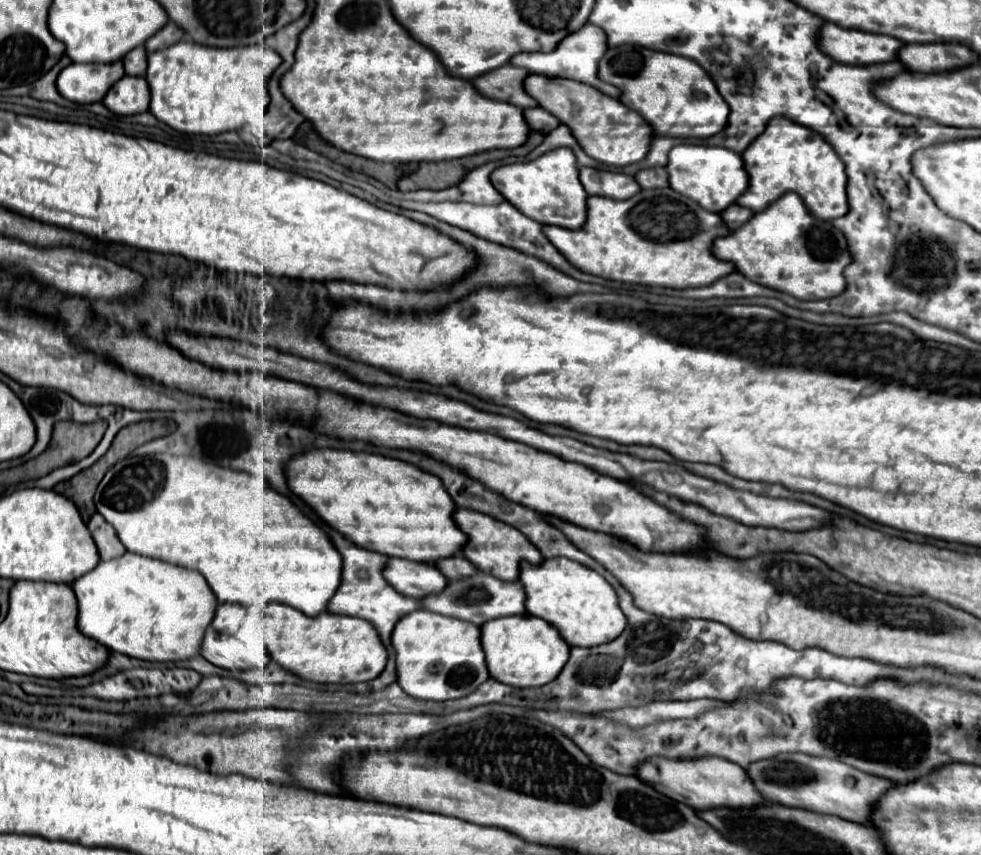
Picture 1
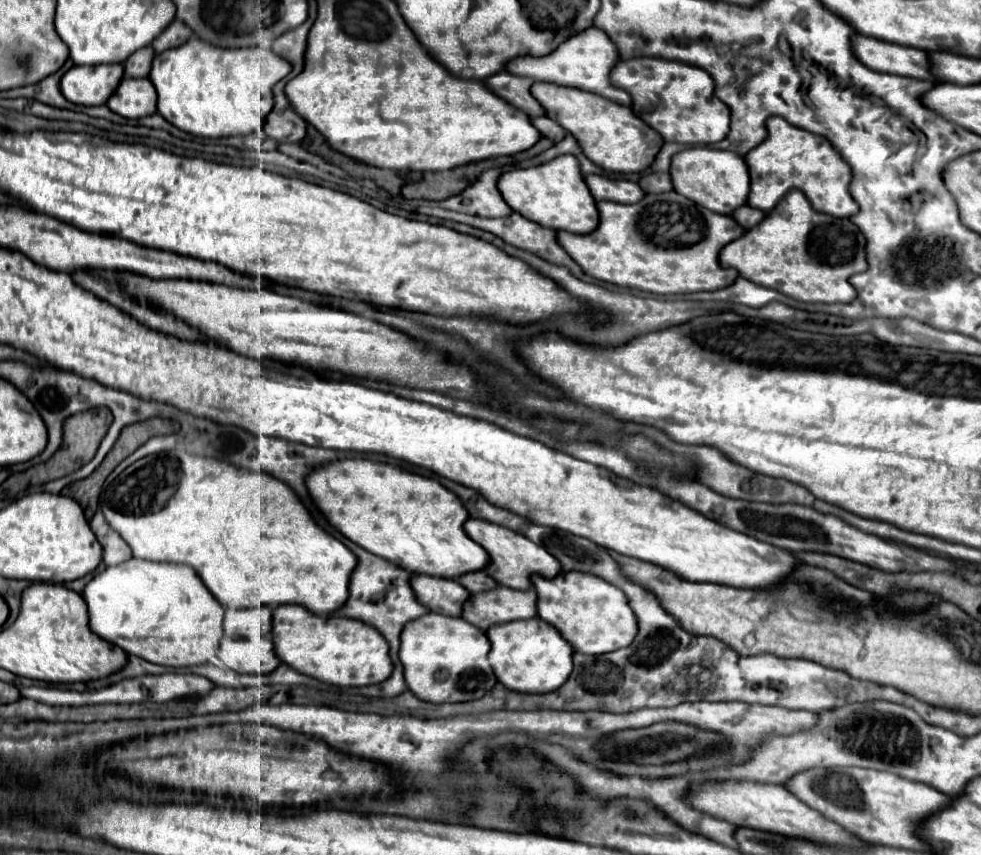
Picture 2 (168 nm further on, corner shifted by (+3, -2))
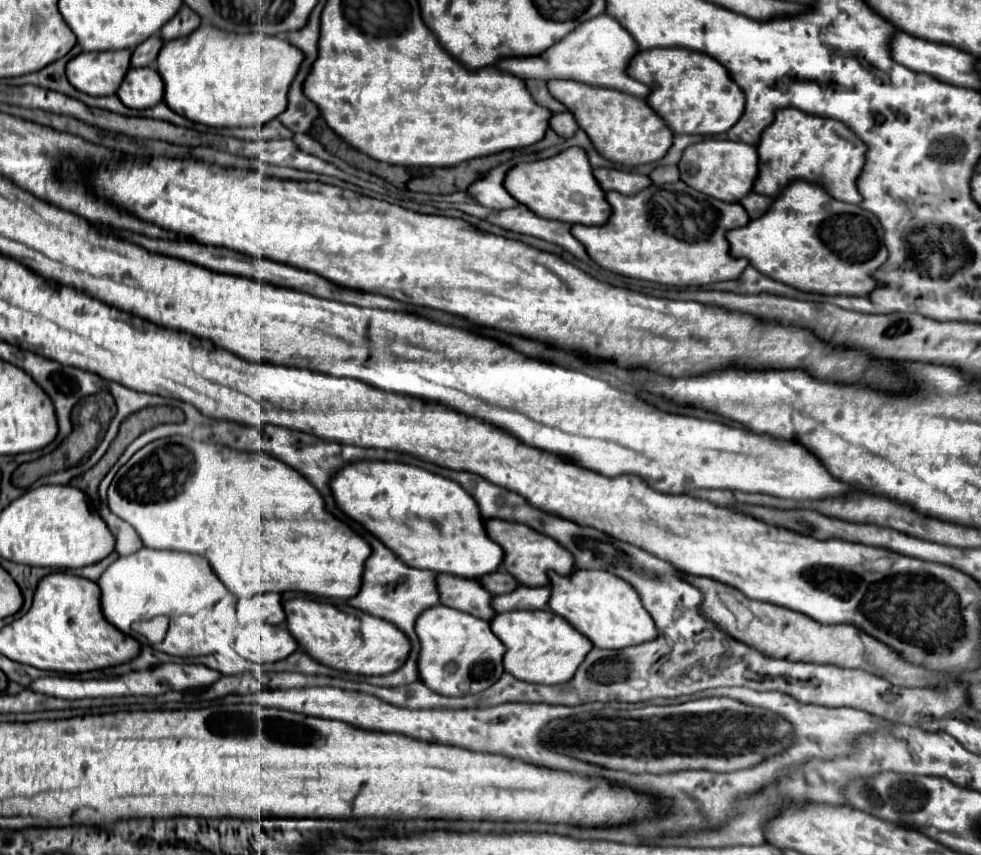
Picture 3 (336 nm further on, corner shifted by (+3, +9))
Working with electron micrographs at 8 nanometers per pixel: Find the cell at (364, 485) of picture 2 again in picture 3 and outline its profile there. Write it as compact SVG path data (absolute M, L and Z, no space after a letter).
M356 462L344 466L332 478L332 492L336 504L366 530L376 534L386 546L392 546L408 566L420 566L424 570L448 572L460 578L482 578L482 574L492 574L500 568L504 560L504 550L488 538L484 528L484 518L472 496L460 488L456 482L442 478L438 474L426 472L418 466L394 464L394 462Z

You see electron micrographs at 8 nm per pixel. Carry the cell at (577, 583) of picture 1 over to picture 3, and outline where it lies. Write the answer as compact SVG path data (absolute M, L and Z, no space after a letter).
M574 570L570 576L560 576L556 572L548 574L552 584L550 610L566 618L576 630L592 640L596 648L620 650L650 642L658 636L652 616L642 606L638 592L622 578L610 572L596 570Z

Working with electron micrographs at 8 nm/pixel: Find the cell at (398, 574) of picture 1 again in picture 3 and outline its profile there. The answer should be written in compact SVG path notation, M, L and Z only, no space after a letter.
M440 574L440 602L476 618L492 620L496 616L492 608L492 594L484 590L478 580L468 580L452 574Z

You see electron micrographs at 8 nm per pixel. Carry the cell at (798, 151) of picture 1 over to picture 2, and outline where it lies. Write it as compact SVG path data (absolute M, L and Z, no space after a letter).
M770 117L766 127L768 137L744 157L752 177L748 205L770 211L790 189L798 189L820 213L832 217L850 217L858 211L856 201L848 193L852 171L848 163L834 151L830 141L826 141L822 135L794 127L782 117Z

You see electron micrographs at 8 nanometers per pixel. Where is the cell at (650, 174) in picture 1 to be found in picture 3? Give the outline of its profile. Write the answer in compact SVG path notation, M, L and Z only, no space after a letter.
M658 166L652 174L650 174L654 184L668 184L668 182L676 182L680 180L680 170L678 166Z

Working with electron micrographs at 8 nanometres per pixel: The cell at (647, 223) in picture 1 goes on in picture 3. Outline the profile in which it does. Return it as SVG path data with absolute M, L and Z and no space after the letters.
M684 182L668 186L652 184L634 196L606 192L612 218L604 226L572 226L572 234L584 242L590 258L602 268L666 286L706 286L736 280L748 266L746 258L732 258L726 232L746 226L748 212L740 204L720 202Z

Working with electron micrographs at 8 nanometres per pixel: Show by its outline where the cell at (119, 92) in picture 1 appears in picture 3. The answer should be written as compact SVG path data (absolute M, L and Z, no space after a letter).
M132 68L116 94L124 106L144 110L162 102L164 82L154 68Z

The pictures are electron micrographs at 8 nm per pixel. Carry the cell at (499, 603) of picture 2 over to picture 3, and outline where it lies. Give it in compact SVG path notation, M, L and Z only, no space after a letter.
M518 586L510 594L494 596L492 606L496 612L508 612L508 610L544 610L548 608L552 588L550 586L540 586L540 588L530 588L530 586Z

